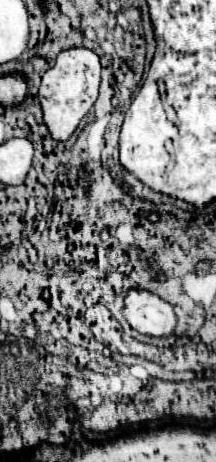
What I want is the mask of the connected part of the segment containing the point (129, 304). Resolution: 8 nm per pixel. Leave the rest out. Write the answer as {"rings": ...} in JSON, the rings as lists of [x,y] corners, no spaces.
{"rings":[[[129,289],[123,313],[133,329],[151,337],[167,337],[177,325],[173,307],[149,291]]]}

